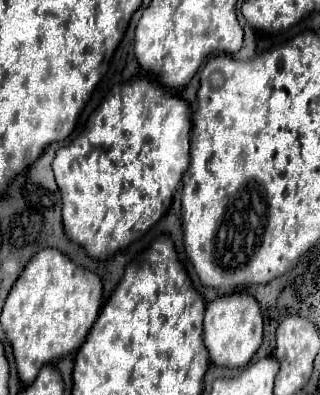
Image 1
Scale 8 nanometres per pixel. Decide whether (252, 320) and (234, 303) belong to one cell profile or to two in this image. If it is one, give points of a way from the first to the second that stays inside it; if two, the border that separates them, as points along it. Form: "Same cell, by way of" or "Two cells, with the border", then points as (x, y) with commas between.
Same cell, by way of (251, 309)

